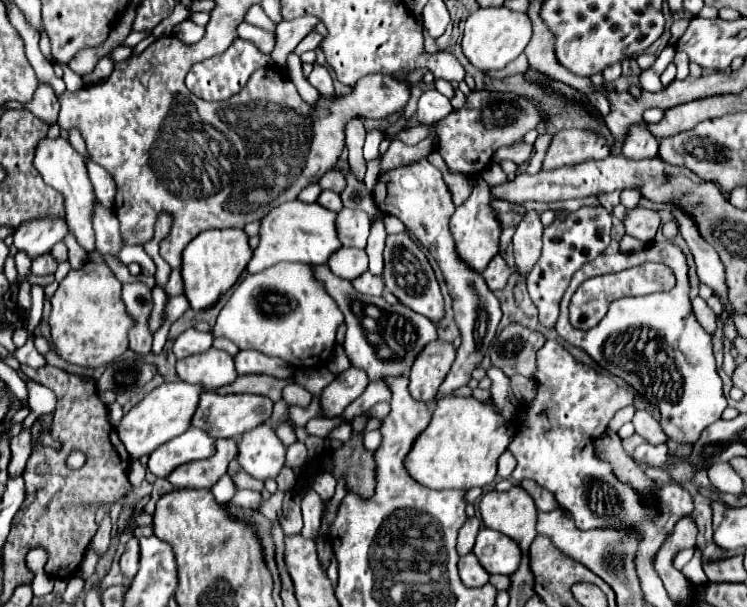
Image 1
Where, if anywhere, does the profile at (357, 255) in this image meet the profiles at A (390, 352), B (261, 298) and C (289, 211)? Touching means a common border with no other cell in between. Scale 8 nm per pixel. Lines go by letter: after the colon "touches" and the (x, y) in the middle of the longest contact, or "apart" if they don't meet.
A: touches (337, 274)
B: apart
C: touches (333, 254)

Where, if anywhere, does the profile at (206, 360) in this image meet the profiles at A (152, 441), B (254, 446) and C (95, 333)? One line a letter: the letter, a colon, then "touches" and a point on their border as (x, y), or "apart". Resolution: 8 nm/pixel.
A: touches (194, 383)
B: apart
C: apart

